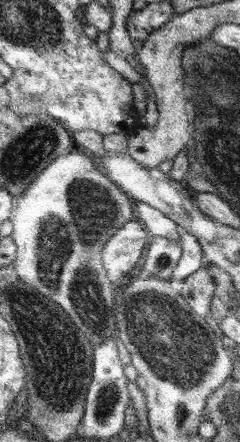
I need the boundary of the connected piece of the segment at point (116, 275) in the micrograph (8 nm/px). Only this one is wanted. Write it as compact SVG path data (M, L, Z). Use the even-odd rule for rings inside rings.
M134 219L126 222L122 229L106 242L102 255L105 257L106 271L109 272L112 283L120 281L132 271L132 267L136 267L148 243L152 241L150 234L146 231L144 222Z

